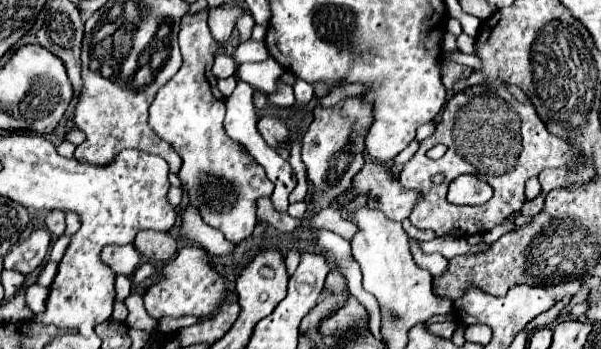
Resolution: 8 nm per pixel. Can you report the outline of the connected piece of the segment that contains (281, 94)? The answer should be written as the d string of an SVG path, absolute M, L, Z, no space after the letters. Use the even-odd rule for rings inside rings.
M284 83L284 87L278 87L278 93L274 93L274 97L270 97L270 101L272 101L276 107L294 107L294 105L296 105L292 87L286 85L286 83Z

